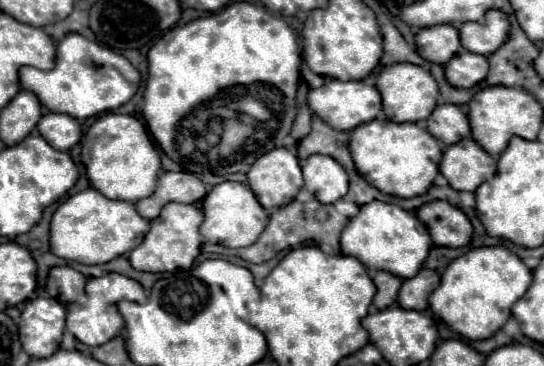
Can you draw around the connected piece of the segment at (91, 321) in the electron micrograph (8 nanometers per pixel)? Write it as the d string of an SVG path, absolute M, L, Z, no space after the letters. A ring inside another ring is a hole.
M107 273L105 277L99 278L87 277L85 295L79 295L79 299L73 301L73 303L66 303L67 331L71 331L81 343L85 343L89 347L105 345L107 341L117 337L121 333L121 329L125 327L125 321L123 321L121 313L115 307L121 299L143 303L143 301L147 301L147 291L141 287L141 283L137 283L135 279L129 279L129 277L121 275L121 273ZM79 315L81 317L85 315L85 319L83 321L69 321L69 319L75 319Z

